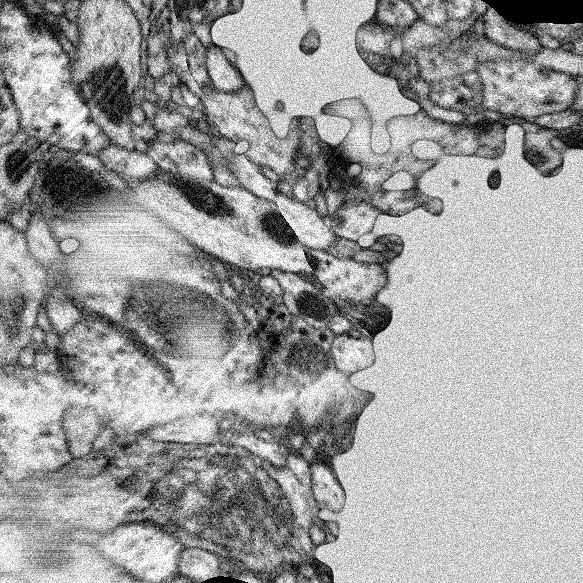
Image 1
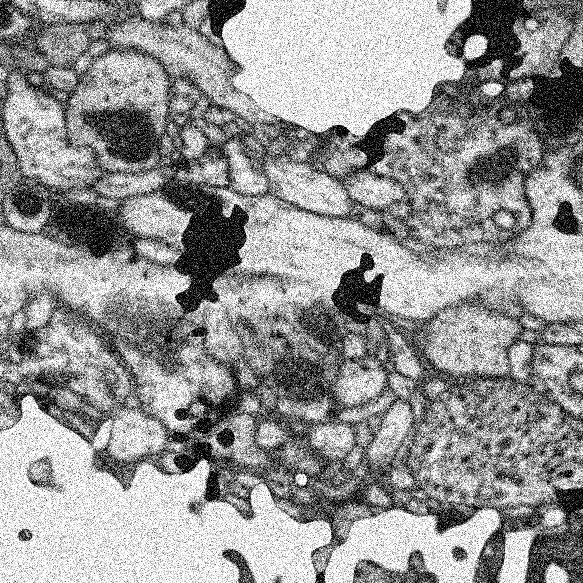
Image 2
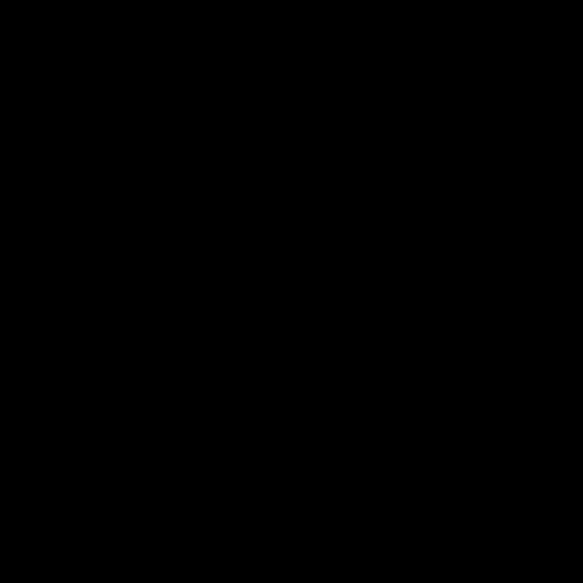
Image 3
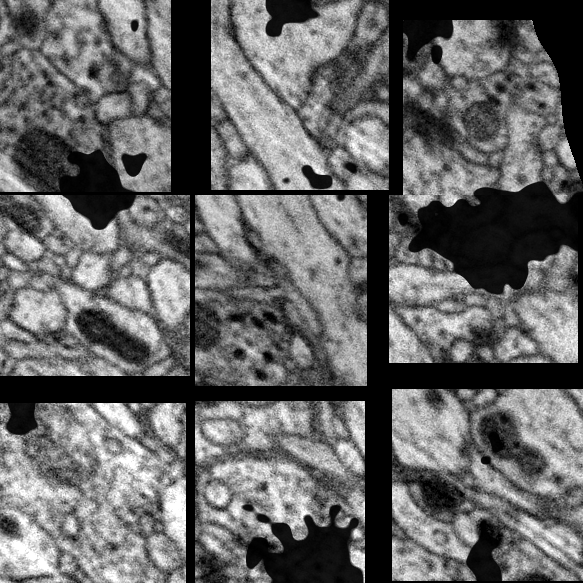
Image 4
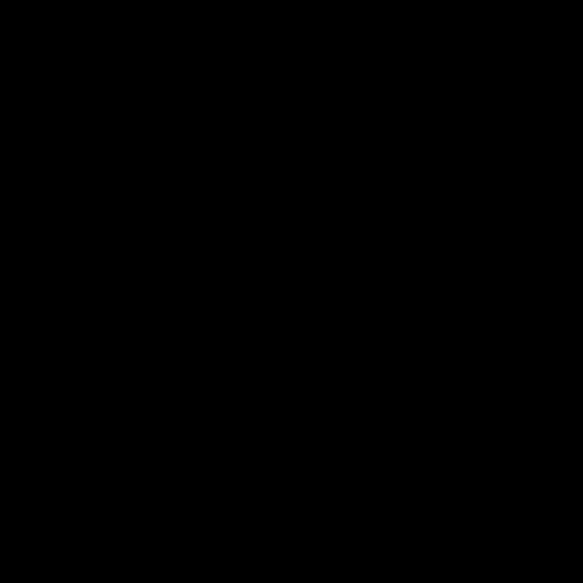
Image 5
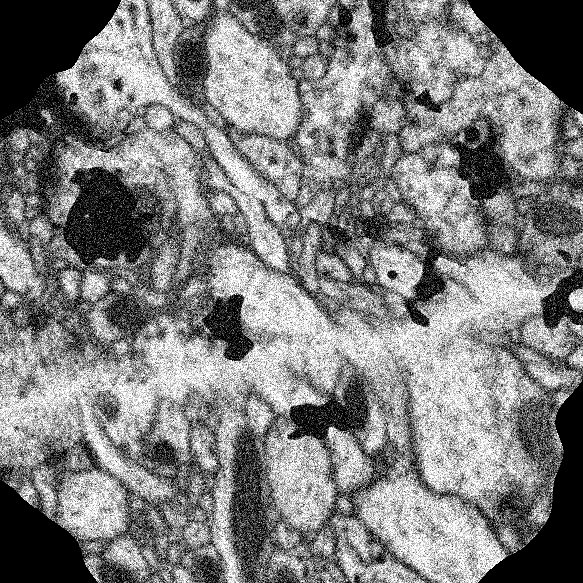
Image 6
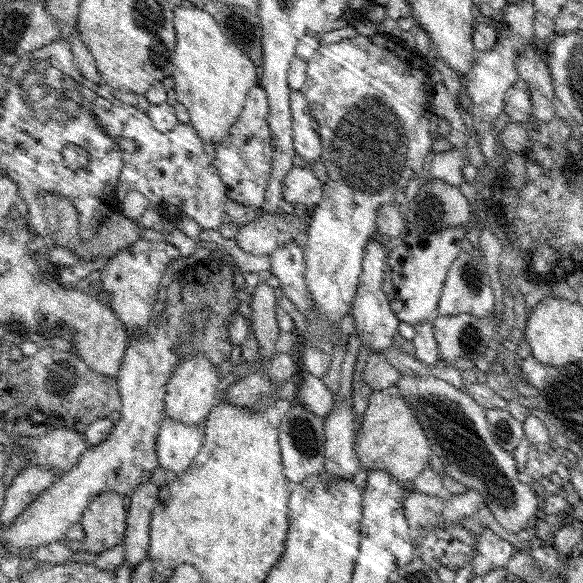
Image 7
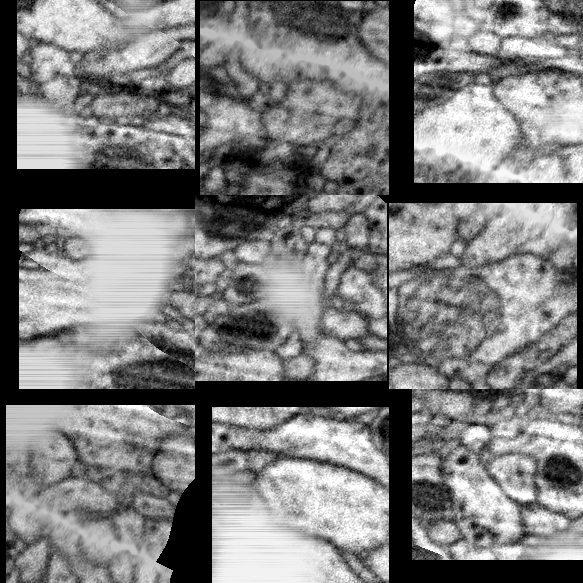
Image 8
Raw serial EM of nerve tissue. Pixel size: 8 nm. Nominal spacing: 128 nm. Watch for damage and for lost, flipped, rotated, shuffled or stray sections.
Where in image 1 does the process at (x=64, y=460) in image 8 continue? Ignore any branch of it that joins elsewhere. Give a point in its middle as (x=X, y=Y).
(x=357, y=222)

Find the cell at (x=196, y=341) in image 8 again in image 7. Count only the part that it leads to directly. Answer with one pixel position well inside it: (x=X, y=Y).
(x=410, y=367)

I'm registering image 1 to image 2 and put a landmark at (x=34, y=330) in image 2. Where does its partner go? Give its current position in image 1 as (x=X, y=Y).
(x=63, y=332)

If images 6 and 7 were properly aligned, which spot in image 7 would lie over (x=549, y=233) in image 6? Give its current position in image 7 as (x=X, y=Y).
(x=75, y=388)

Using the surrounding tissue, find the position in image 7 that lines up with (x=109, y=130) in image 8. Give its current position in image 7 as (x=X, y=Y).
(x=237, y=293)

